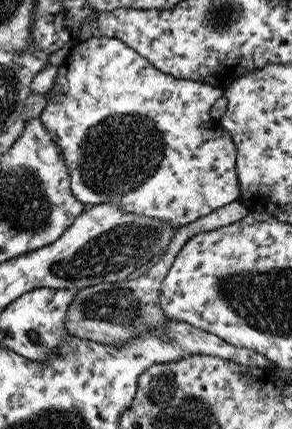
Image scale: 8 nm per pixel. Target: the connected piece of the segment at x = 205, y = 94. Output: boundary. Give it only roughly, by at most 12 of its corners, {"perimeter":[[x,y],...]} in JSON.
{"perimeter":[[74,43],[40,118],[70,191],[175,229],[240,199],[221,88]]}

